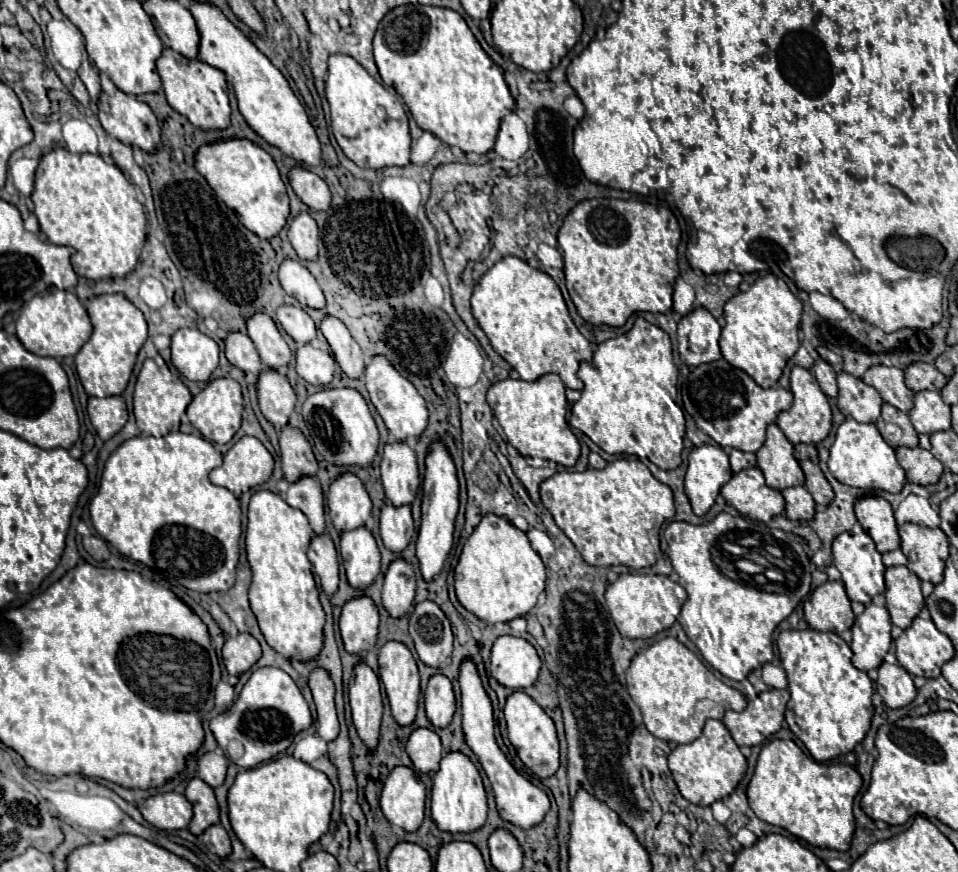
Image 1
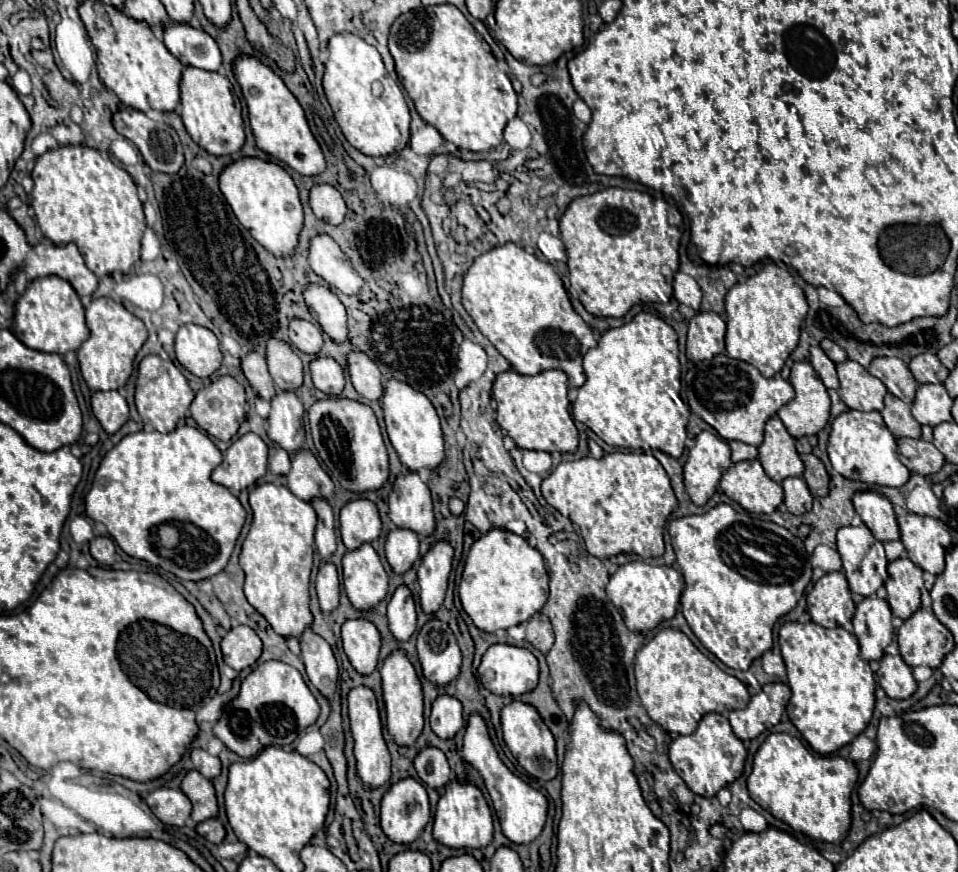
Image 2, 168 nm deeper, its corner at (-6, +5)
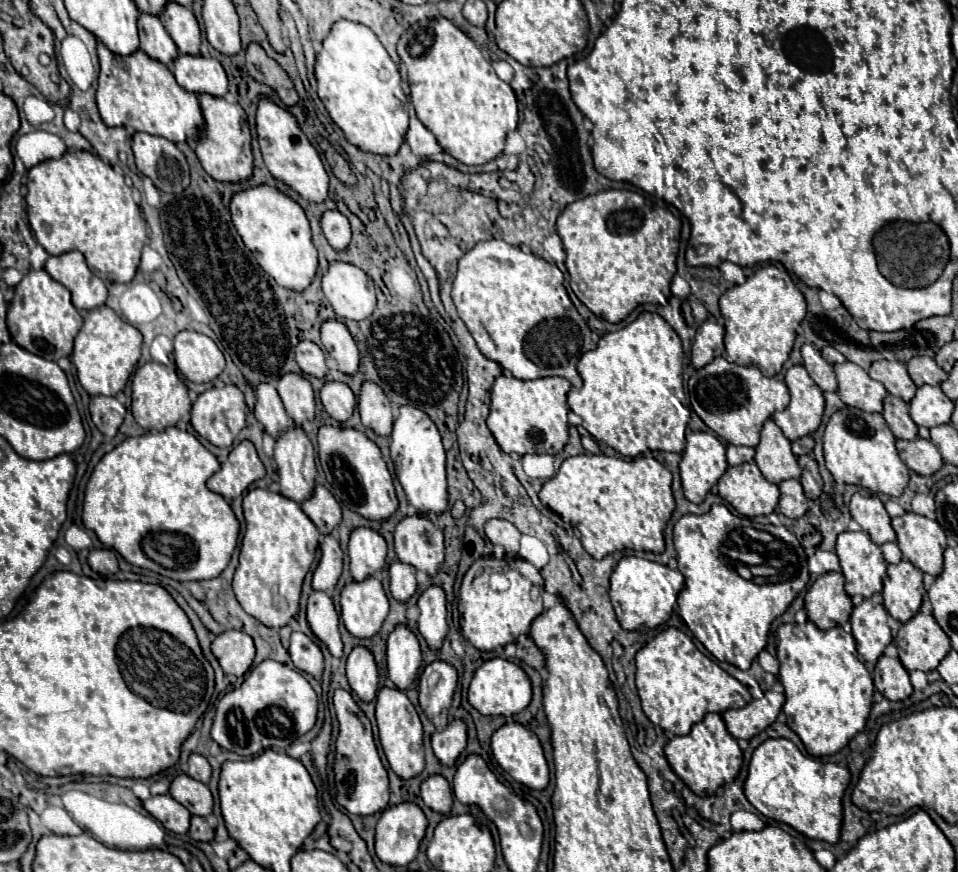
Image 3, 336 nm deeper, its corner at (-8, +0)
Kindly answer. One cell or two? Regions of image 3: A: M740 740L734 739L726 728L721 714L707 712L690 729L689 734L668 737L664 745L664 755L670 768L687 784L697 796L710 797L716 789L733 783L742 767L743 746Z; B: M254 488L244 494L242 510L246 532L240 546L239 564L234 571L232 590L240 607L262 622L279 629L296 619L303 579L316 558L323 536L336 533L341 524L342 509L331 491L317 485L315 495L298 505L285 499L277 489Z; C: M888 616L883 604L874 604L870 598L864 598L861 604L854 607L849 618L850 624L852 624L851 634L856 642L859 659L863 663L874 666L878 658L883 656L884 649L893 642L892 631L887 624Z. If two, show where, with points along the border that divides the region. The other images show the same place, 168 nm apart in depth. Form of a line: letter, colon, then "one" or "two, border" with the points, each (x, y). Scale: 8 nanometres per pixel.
A: one
B: two, border (300, 505), (299, 507), (321, 537)
C: one

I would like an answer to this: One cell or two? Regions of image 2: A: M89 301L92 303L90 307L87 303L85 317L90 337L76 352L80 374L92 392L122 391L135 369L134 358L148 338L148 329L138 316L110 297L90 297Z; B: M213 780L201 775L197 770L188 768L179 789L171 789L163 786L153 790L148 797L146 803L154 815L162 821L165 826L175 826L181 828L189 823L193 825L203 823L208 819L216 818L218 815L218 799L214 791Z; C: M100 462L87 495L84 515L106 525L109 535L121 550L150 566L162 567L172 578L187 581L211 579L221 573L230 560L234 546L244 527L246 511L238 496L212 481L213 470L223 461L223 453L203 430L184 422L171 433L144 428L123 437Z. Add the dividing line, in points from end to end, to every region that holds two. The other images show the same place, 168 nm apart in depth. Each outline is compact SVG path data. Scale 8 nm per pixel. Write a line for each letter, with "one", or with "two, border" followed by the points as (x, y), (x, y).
A: one
B: two, border (179, 788), (190, 801), (192, 807), (190, 820)
C: one

